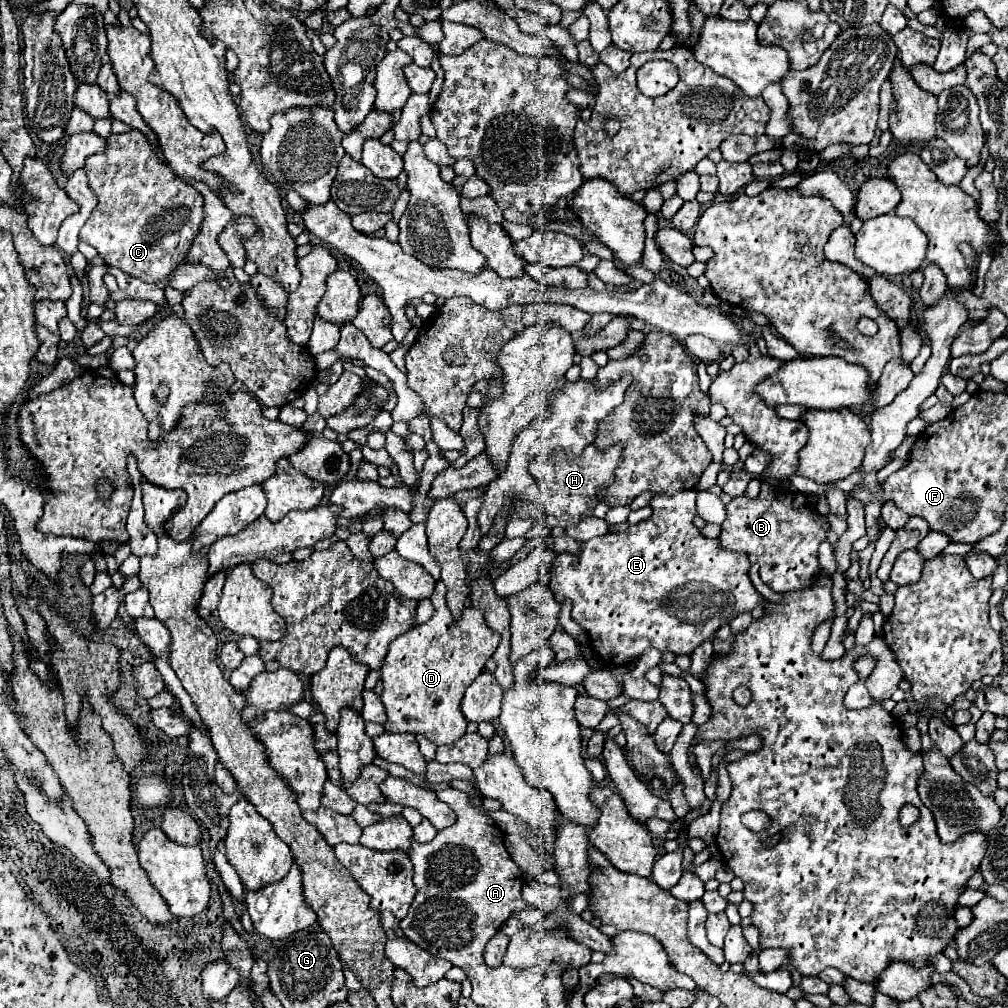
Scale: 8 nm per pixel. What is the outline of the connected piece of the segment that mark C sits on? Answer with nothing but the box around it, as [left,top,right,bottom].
[79,130,203,282]

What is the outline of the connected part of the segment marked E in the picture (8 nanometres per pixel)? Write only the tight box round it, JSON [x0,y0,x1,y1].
[545,490,767,666]

